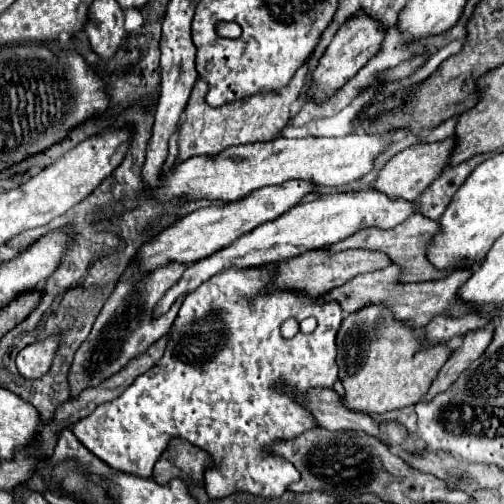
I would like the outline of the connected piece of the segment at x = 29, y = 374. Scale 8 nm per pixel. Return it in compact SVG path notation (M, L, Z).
M55 337L25 347L17 355L17 369L19 369L19 373L23 377L27 377L27 379L39 379L43 373L49 371L51 361L55 357L55 351L57 351Z

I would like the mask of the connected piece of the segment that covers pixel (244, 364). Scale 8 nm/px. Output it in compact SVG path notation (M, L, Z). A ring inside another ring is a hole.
M263 269L263 271L223 271L223 275L217 275L215 279L209 279L207 283L203 283L203 287L199 287L197 291L187 295L187 299L181 303L179 315L177 315L177 319L173 323L173 335L169 339L165 355L157 361L157 365L153 365L145 375L137 377L117 399L99 405L89 417L77 421L73 425L73 429L71 429L73 435L95 457L99 457L103 463L107 463L111 469L141 475L141 477L151 477L153 475L153 465L157 463L159 455L165 451L167 443L173 437L181 437L181 439L197 445L197 447L201 447L209 455L213 455L215 465L205 475L205 487L207 487L207 493L211 495L211 499L223 499L223 497L227 497L227 495L231 495L235 491L247 491L247 493L263 495L263 497L281 497L283 491L287 489L287 485L291 485L291 483L295 483L295 479L299 479L299 473L295 471L295 467L291 463L287 463L287 459L267 455L265 449L271 447L271 443L275 439L293 439L295 435L301 435L303 431L315 427L315 421L311 419L311 415L307 415L307 411L303 411L303 407L299 407L299 403L295 403L295 399L291 399L291 391L307 391L307 389L313 389L313 387L333 387L333 383L337 381L337 371L339 369L337 369L337 363L335 363L335 355L337 355L335 337L337 337L337 331L341 327L341 321L343 321L343 311L339 311L339 307L335 307L335 303L319 303L317 299L305 297L305 295L299 295L299 293L291 293L291 291L287 291L287 293L271 291L271 293L261 295L261 289L265 289L265 287L269 287L273 283L273 275L275 273L269 271L269 269ZM289 317L295 317L299 321L303 317L315 317L317 319L317 329L313 333L309 333L309 335L297 333L293 339L283 339L281 323L285 319L289 319ZM279 381L285 383L283 391L275 387L275 383L279 383Z

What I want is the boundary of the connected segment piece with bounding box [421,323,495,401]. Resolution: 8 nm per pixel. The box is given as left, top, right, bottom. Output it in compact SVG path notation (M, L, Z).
M489 323L487 327L483 327L479 331L467 333L463 337L463 343L449 355L447 363L439 369L435 381L431 383L429 391L423 395L421 401L431 401L435 395L439 395L439 391L449 389L455 383L455 379L461 375L461 371L465 367L469 367L475 359L479 359L479 355L483 355L483 351L491 343L489 339L493 339L493 329L495 329L495 325Z

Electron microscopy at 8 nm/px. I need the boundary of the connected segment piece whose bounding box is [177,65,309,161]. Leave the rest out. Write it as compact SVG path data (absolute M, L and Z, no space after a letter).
M303 65L297 69L289 85L285 85L279 91L269 91L269 93L257 93L251 95L249 99L243 101L233 101L223 107L209 107L205 101L207 87L205 79L197 79L189 105L185 109L187 123L179 131L179 157L177 161L189 159L193 155L217 155L219 151L233 147L233 145L245 145L245 143L257 143L257 141L271 141L281 135L283 127L289 121L289 105L299 97L305 81L307 81L307 71L309 67Z

